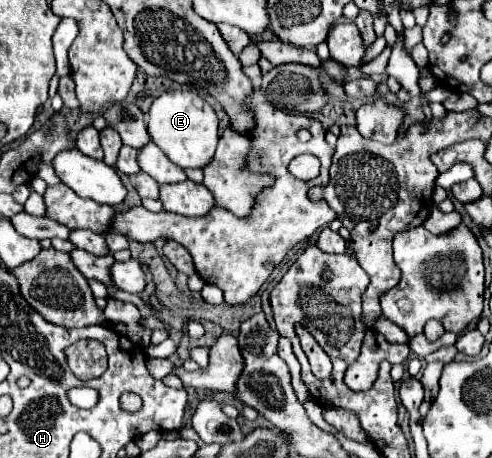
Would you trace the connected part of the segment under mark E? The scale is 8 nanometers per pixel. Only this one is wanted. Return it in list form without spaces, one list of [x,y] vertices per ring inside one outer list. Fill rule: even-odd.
[[[166,91],[154,99],[148,113],[148,133],[164,155],[182,169],[204,169],[216,151],[218,143],[218,117],[210,103],[192,91]]]

